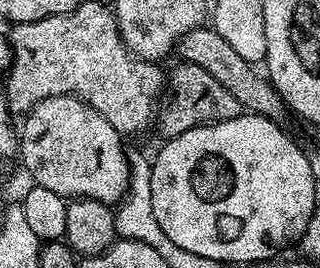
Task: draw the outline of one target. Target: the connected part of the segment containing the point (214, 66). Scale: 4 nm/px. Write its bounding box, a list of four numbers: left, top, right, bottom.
[178,24,286,122]

